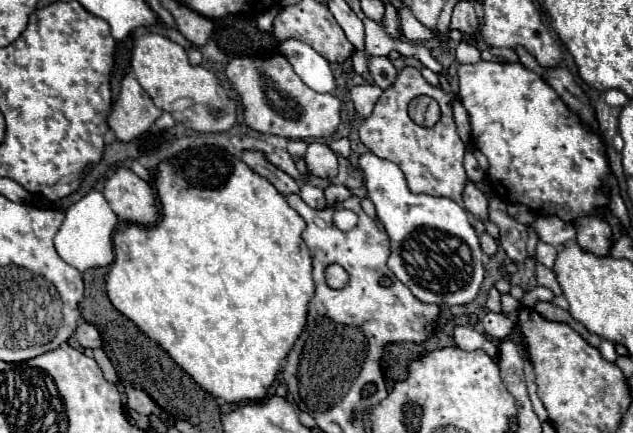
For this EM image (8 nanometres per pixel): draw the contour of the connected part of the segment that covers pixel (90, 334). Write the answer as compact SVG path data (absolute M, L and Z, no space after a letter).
M85 321L79 323L79 327L77 327L77 331L75 331L75 337L77 337L77 341L81 343L81 347L91 347L91 349L101 347L99 331L97 331L93 325L85 323Z

